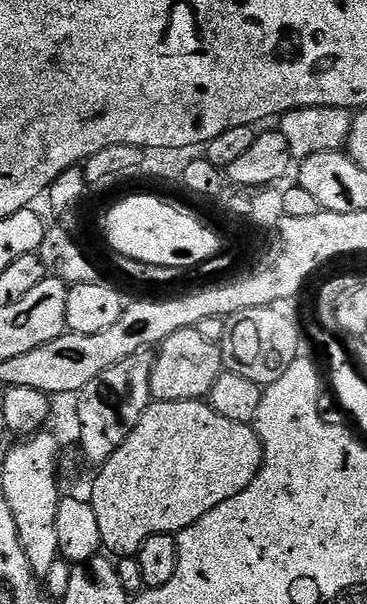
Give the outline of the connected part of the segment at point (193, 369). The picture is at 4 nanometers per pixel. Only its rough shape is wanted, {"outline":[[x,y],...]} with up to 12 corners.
{"outline":[[196,327],[164,339],[151,373],[159,403],[204,400],[222,370]]}

